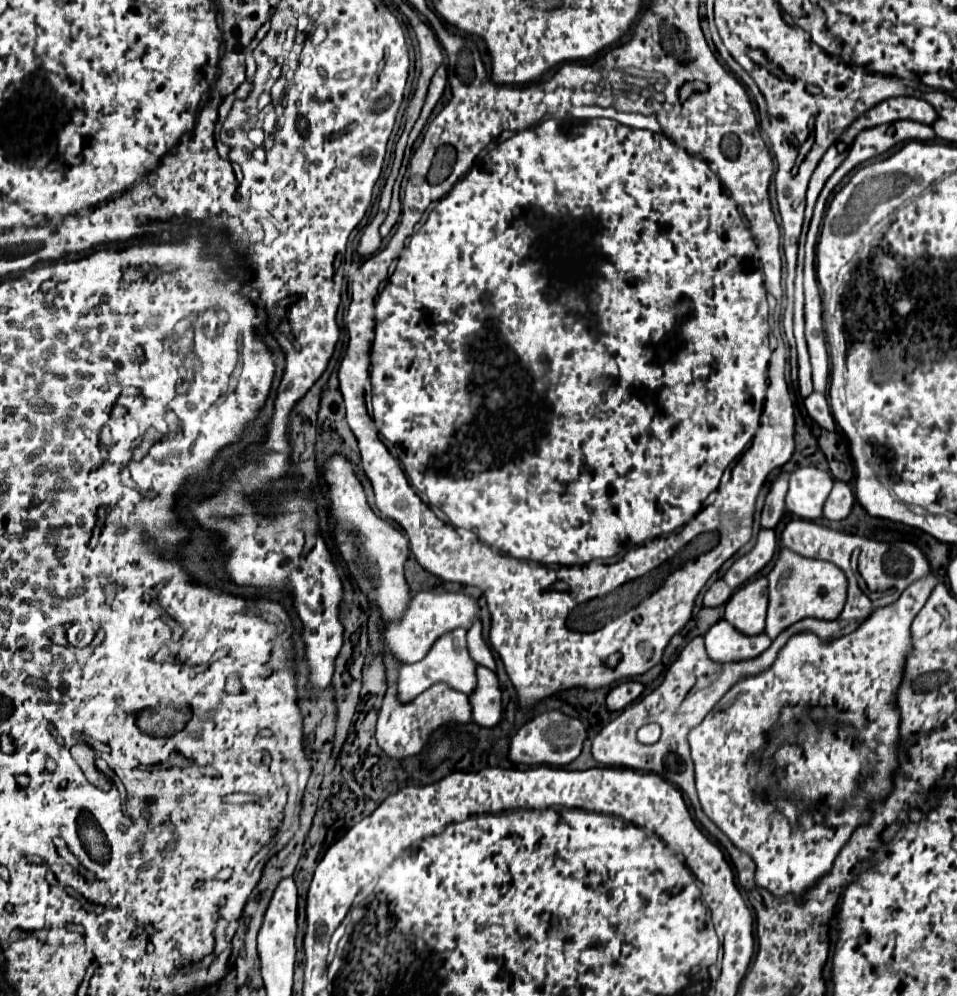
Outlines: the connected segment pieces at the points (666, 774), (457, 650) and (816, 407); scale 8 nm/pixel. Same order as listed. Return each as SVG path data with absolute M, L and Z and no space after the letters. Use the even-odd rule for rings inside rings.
M802 623L794 625L790 631L782 631L778 635L778 639L772 641L770 649L766 649L760 657L756 657L752 661L726 663L726 665L718 665L718 663L710 661L710 657L706 655L704 636L695 637L682 649L680 659L676 659L670 665L662 685L658 689L654 689L650 695L646 695L642 701L636 701L630 707L626 707L592 741L592 755L600 765L604 765L604 767L624 767L624 769L636 769L636 771L650 771L650 773L662 775L670 783L678 785L686 793L686 797L690 799L695 819L727 851L731 864L736 870L735 873L737 873L737 882L744 891L752 891L752 887L754 887L752 857L742 855L742 851L738 847L734 847L734 843L704 815L704 811L698 803L698 795L696 795L694 765L692 765L690 753L686 753L686 747L688 747L686 745L686 733L692 727L696 727L698 723L702 723L702 719L728 693L728 687L732 687L732 683L736 683L736 679L744 679L744 675L756 675L756 671L764 671L764 667L772 667L772 659L776 659L776 651L780 651L780 647L784 647L784 643L792 635L796 635L798 631L804 631ZM654 721L662 727L660 741L654 743L654 745L638 743L636 741L636 731L642 725L654 723Z
M454 629L448 635L444 635L442 639L436 641L436 645L432 647L432 651L414 665L402 665L398 667L398 679L396 679L396 697L400 703L410 703L414 701L420 693L424 693L426 689L430 689L436 683L446 683L448 687L464 693L464 695L472 695L472 691L476 689L476 661L468 655L468 647L466 647L466 631L464 629Z
M812 393L810 397L806 397L806 411L808 415L822 427L822 429L828 429L828 431L834 431L836 429L836 421L832 417L832 411L830 411L830 405L828 405L828 399L824 393Z

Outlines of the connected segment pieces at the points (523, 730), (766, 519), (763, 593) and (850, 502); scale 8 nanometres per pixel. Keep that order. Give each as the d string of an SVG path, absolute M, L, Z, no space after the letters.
M548 711L530 719L526 725L518 729L514 737L510 737L508 759L512 763L524 763L524 765L566 767L580 755L584 739L586 739L586 727L578 719L572 719L560 711Z
M780 473L772 483L772 489L766 497L766 505L762 511L762 527L764 529L776 529L782 515L786 513L786 507L784 507L786 491L788 491L788 473Z
M760 577L734 591L734 595L726 603L724 619L744 635L760 635L764 633L766 605L768 581L766 577Z
M834 481L834 489L824 505L824 517L830 521L842 521L850 515L856 498L848 483Z

